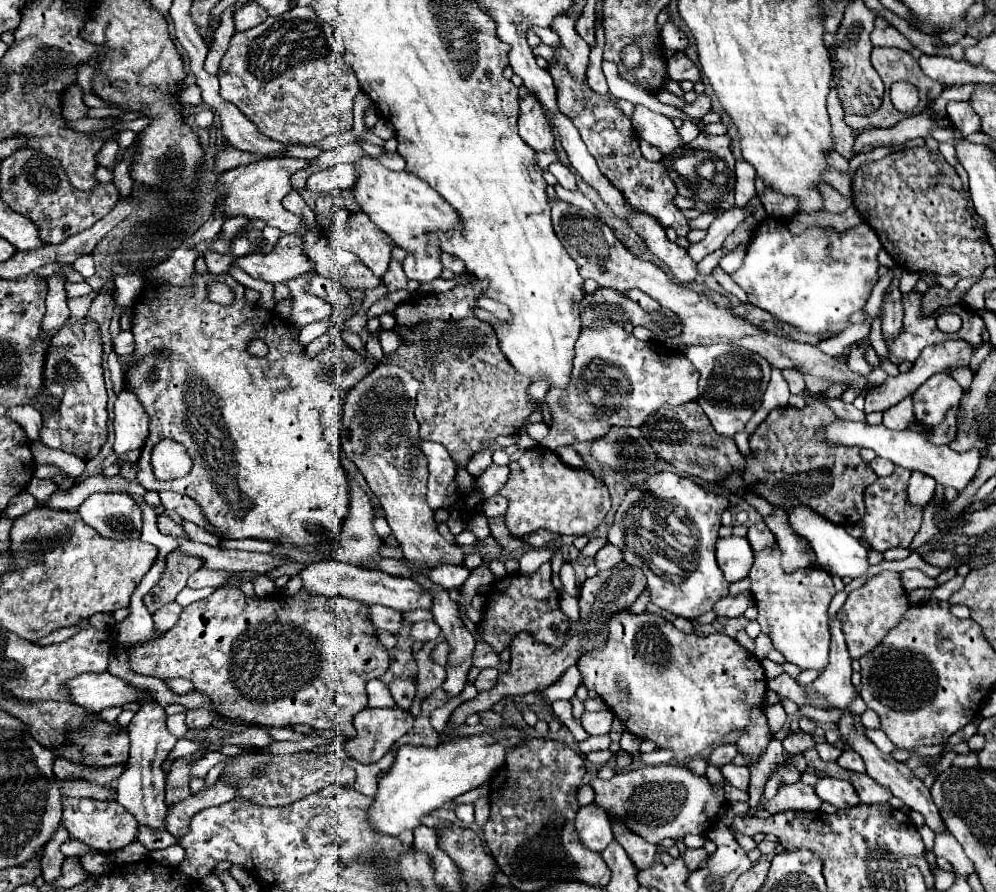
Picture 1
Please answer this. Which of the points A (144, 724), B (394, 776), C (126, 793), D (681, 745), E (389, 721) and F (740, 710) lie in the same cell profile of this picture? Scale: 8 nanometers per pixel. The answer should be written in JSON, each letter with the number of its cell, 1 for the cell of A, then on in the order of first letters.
{"A":1,"B":2,"C":1,"D":3,"E":4,"F":3}

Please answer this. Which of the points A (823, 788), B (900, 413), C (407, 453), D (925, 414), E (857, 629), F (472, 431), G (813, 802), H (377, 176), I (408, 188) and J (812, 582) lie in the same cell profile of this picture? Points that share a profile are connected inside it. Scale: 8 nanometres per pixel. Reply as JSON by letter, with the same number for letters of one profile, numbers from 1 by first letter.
{"A":1,"B":2,"C":3,"D":4,"E":5,"F":6,"G":7,"H":8,"I":8,"J":9}

